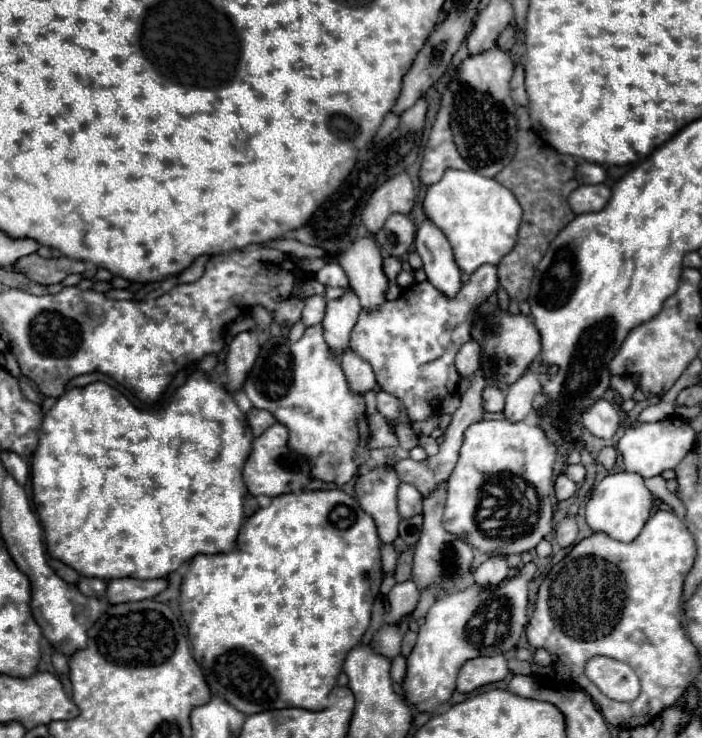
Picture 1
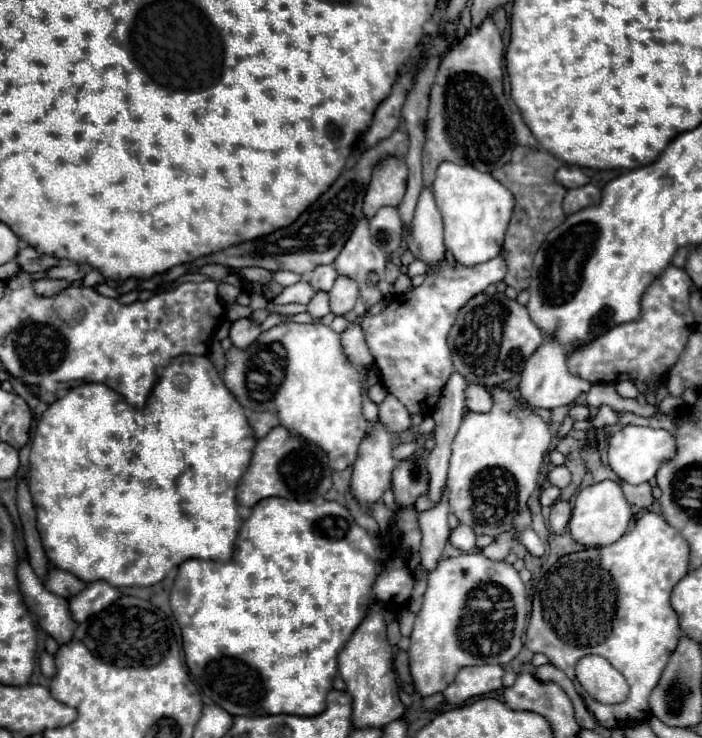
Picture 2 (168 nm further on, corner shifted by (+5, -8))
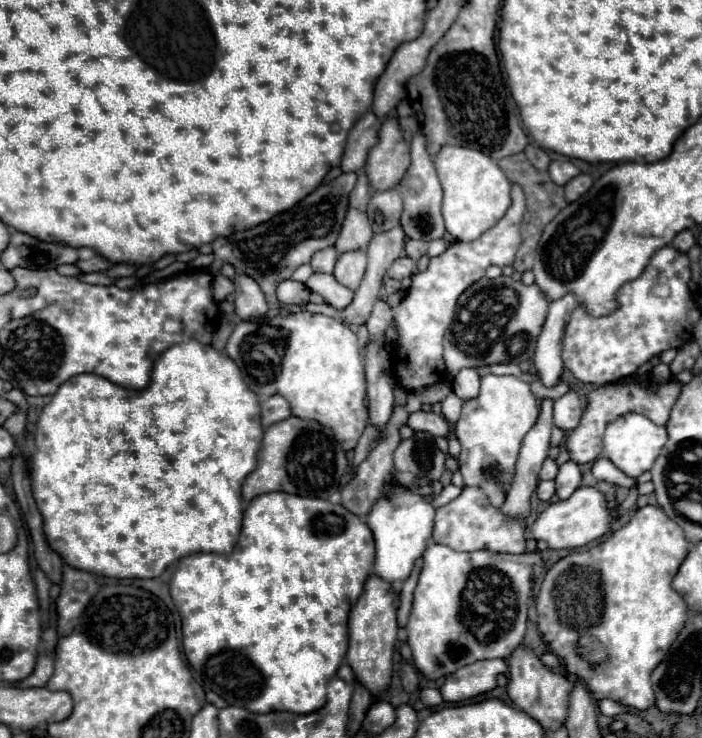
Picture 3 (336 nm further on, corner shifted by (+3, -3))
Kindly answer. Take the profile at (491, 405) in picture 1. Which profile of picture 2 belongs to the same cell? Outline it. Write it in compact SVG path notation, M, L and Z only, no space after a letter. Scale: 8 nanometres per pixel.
M470 384L466 388L466 406L472 412L488 412L492 408L492 396L484 386Z

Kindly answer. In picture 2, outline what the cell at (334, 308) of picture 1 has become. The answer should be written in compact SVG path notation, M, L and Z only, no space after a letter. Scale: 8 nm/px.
M338 276L334 288L328 292L328 298L330 298L330 312L336 316L344 316L354 308L358 300L358 286L352 278Z

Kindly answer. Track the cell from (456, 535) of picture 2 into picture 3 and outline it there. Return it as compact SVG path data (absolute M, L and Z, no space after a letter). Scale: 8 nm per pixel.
M464 487L462 493L444 507L436 509L434 541L448 545L456 551L488 549L494 553L524 553L526 537L518 519L506 517L500 507L494 507L480 487Z

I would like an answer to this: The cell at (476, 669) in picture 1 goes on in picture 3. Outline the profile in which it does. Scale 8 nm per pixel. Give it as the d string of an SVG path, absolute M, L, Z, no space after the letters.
M488 659L460 667L458 671L454 671L454 675L446 677L446 683L440 687L440 693L446 703L474 699L496 687L498 673L506 673L504 659Z

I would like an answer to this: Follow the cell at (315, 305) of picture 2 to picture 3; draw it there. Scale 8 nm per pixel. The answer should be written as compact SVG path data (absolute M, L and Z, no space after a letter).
M314 273L306 281L306 287L314 293L320 293L324 297L324 301L328 305L332 305L334 309L344 309L354 299L354 291L350 291L346 285L338 283L334 279L334 275L330 275L330 273Z

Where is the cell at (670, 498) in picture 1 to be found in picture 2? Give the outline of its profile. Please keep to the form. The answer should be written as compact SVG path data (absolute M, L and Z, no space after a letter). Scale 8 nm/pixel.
M622 482L622 490L624 490L624 494L626 494L628 502L630 502L632 506L636 506L638 510L648 508L648 506L654 502L652 488L650 488L650 484L648 484L648 482L646 482L646 484L638 484L638 486L632 486L632 484Z

